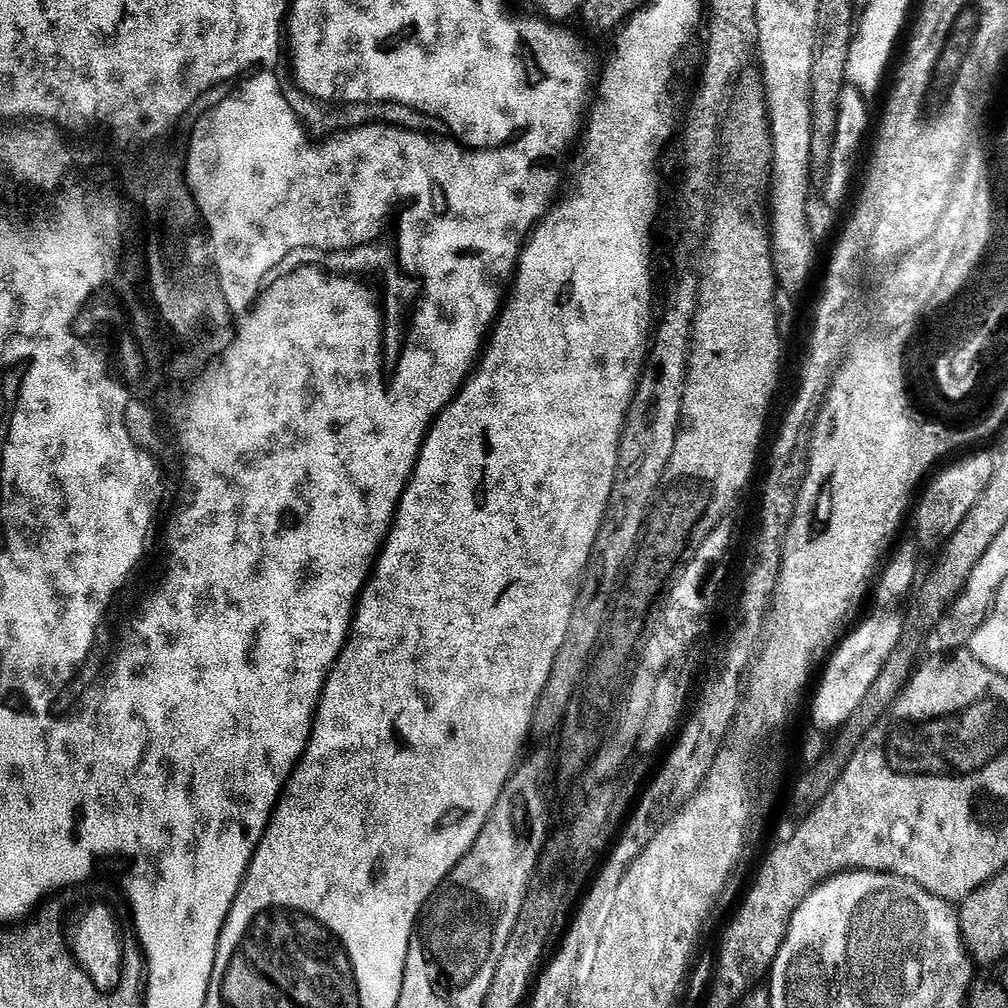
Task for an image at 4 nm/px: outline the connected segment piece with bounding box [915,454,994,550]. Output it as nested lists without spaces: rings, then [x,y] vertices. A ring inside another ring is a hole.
[[[968,456],[957,464],[952,464],[928,489],[923,489],[924,497],[920,500],[920,509],[916,512],[916,536],[921,549],[936,548],[952,537],[962,526],[966,514],[982,498],[982,490],[990,486],[990,474],[994,474],[994,462],[992,456]]]

